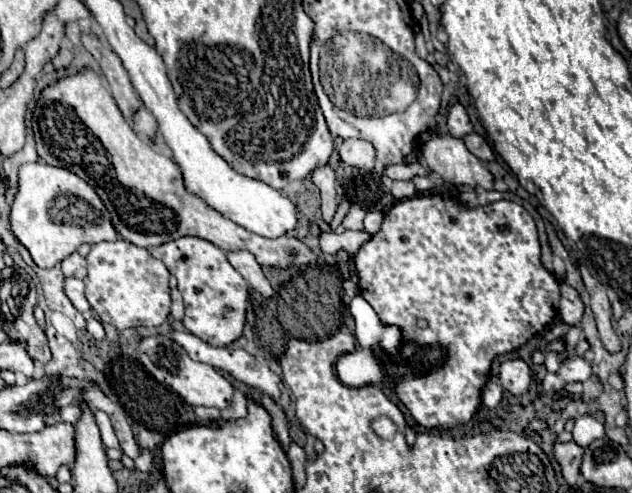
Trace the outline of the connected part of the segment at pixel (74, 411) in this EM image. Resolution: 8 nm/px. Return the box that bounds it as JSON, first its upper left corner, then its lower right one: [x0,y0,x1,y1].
[58,405,80,425]

